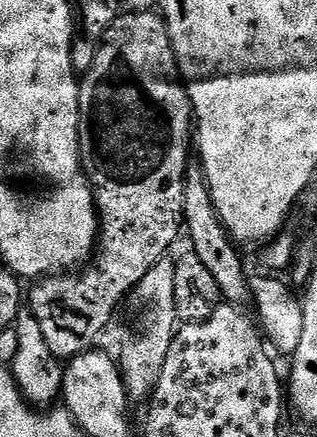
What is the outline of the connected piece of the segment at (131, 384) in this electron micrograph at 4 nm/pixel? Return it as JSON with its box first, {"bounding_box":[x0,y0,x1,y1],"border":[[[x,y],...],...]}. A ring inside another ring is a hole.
{"bounding_box":[117,256,179,405],"border":[[[171,256],[164,257],[157,262],[145,278],[135,289],[136,297],[139,296],[142,304],[147,308],[145,322],[141,326],[140,336],[123,336],[119,340],[117,363],[122,374],[123,385],[126,386],[126,396],[130,405],[146,405],[155,386],[160,381],[161,373],[168,358],[169,347],[179,326],[179,319],[175,306],[175,274],[176,259]]]}

